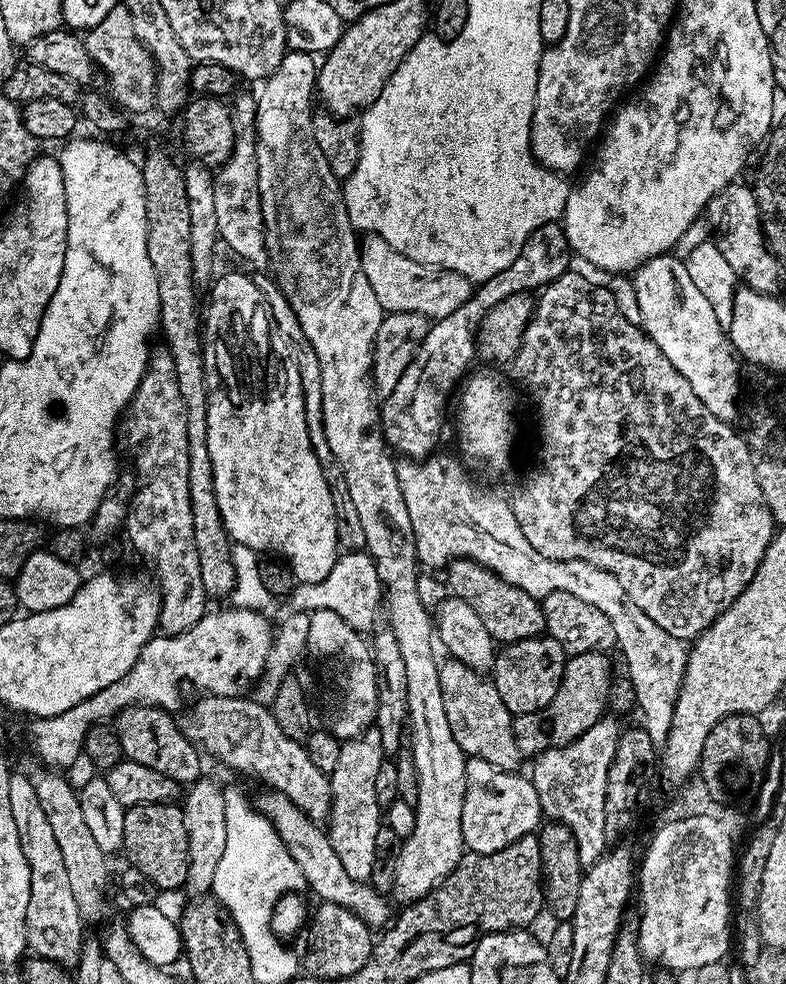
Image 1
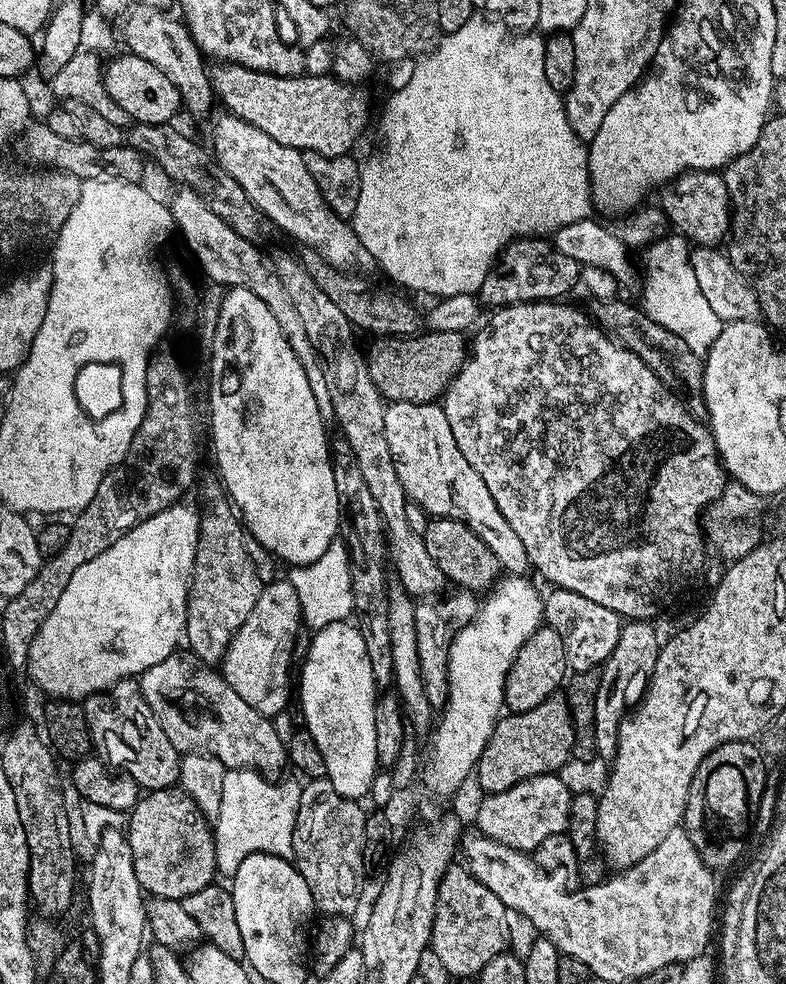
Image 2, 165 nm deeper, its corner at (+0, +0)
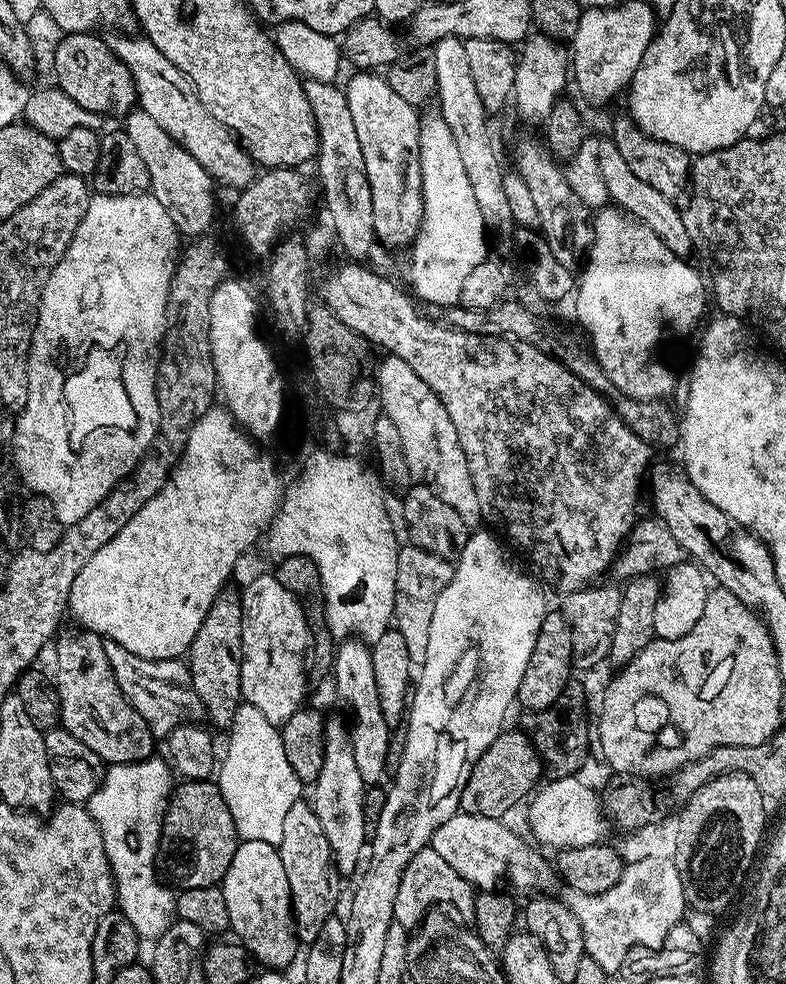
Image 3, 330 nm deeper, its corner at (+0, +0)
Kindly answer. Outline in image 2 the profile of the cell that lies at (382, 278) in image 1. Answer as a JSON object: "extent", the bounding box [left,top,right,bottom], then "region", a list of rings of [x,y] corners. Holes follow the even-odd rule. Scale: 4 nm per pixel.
{"extent":[210,114,373,270],"region":[[[224,114],[213,126],[210,148],[222,170],[226,170],[242,190],[246,190],[246,198],[254,202],[257,210],[286,235],[304,244],[300,246],[318,253],[335,268],[368,270],[364,268],[373,267],[370,250],[362,246],[351,223],[345,217],[337,216],[324,201],[322,190],[314,174],[310,174],[304,153],[299,148],[282,146],[282,142],[274,142],[274,138],[258,130],[258,126],[250,126],[231,114]]]}

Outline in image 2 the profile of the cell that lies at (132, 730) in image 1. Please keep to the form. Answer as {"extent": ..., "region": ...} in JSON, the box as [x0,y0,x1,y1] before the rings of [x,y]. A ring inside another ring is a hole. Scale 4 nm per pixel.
{"extent":[82,679,181,790],"region":[[[135,679],[119,680],[114,687],[106,692],[93,692],[92,695],[84,697],[82,707],[88,729],[92,735],[93,745],[97,749],[101,748],[104,751],[102,753],[103,759],[113,769],[127,772],[144,790],[170,788],[179,781],[181,753],[176,751],[176,747],[162,730],[160,719],[150,710],[139,683]]]}

